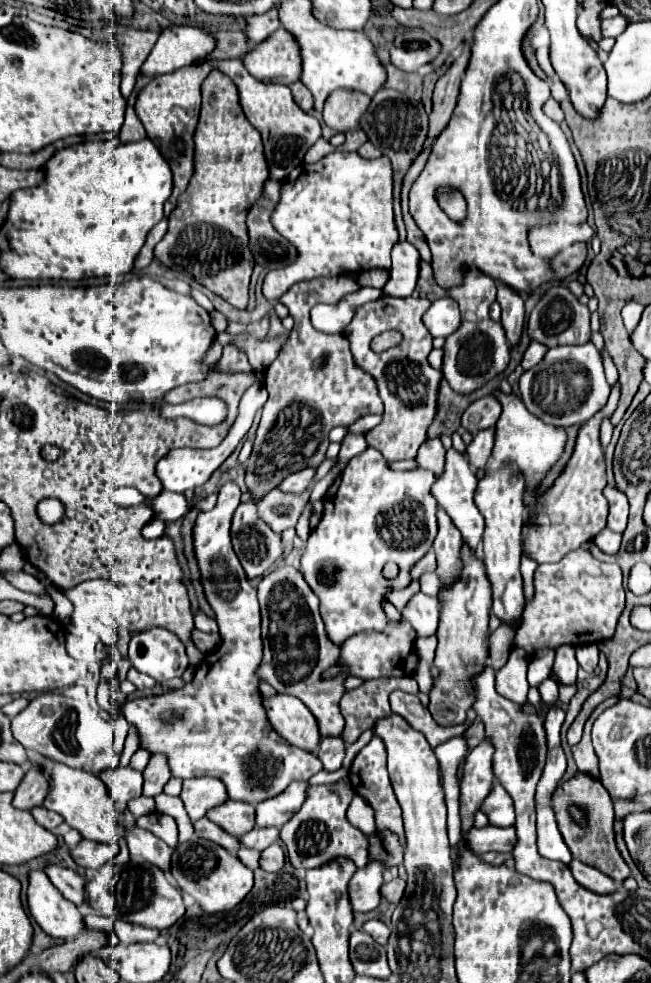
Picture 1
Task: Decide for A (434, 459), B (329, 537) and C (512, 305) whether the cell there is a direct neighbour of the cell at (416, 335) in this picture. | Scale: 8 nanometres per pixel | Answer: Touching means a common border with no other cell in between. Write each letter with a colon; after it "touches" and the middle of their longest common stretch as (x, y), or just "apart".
A: touches (420, 447)
B: touches (379, 453)
C: apart

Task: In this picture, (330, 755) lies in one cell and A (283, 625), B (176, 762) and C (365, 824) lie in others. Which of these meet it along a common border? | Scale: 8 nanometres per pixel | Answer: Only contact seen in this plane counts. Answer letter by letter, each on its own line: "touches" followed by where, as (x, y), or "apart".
A: touches (331, 735)
B: touches (320, 760)
C: apart

